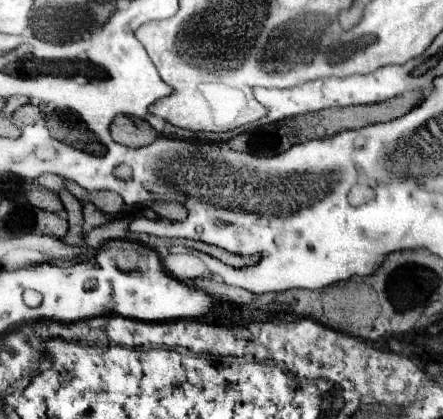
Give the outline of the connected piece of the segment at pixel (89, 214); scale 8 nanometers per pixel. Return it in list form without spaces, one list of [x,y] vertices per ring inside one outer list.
[[[86,202],[84,204],[84,230],[92,230],[104,222],[106,222],[106,214],[100,212],[94,204]]]

